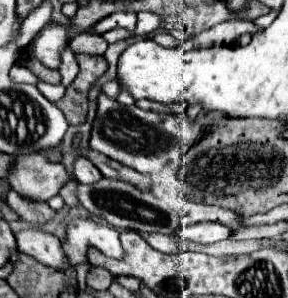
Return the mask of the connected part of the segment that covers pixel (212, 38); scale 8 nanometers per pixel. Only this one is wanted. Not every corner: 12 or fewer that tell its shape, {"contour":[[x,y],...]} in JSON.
{"contour":[[251,21],[219,23],[179,47],[183,51],[231,45],[259,31]]}

